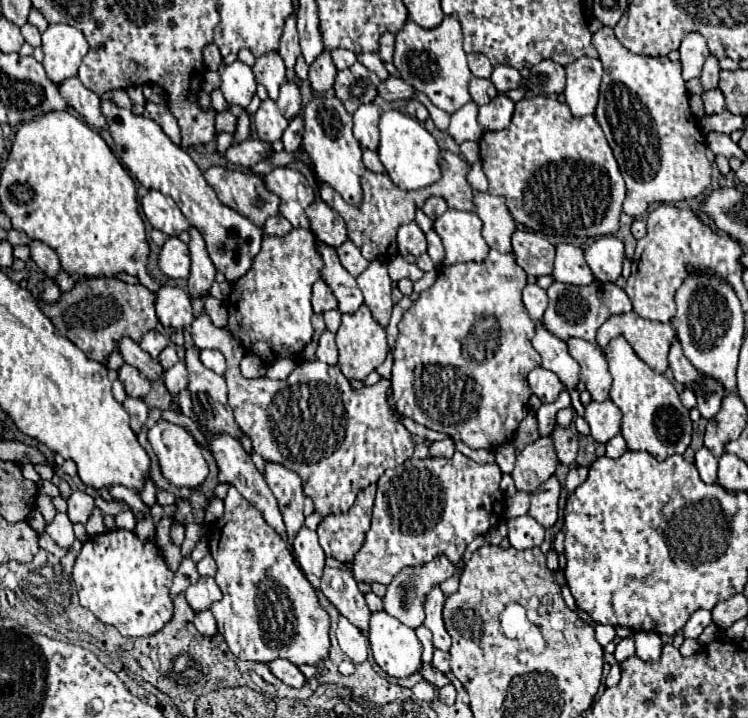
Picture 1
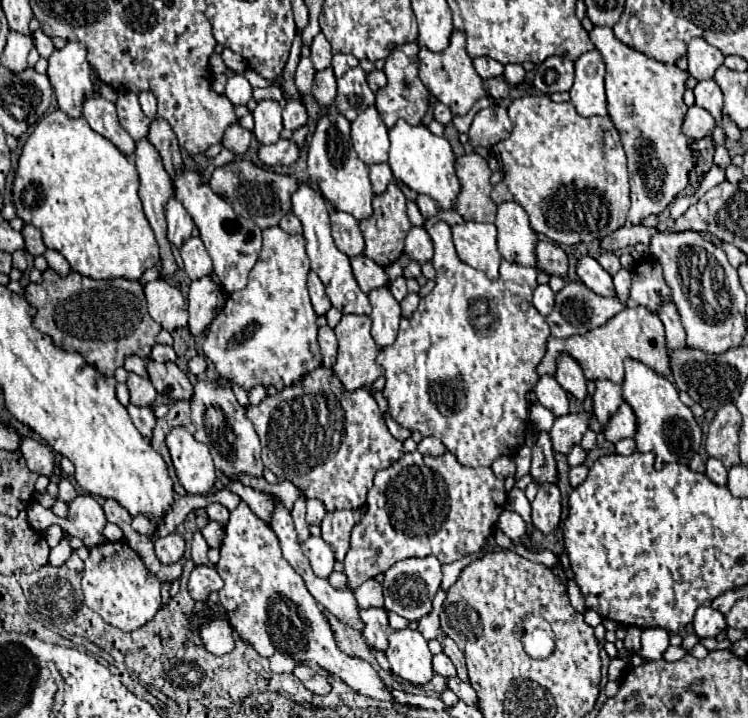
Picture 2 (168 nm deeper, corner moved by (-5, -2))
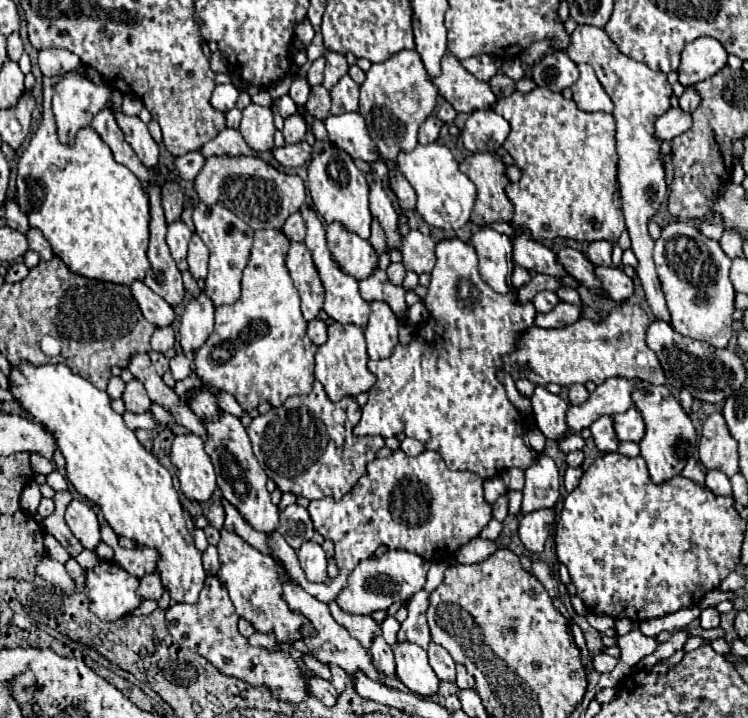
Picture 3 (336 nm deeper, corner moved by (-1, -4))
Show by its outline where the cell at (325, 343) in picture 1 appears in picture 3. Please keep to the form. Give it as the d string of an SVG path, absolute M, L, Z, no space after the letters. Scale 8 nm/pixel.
M313 319L313 321L309 321L309 325L307 325L307 335L311 337L311 341L315 343L315 345L323 345L325 341L327 341L327 325L321 321L321 319Z

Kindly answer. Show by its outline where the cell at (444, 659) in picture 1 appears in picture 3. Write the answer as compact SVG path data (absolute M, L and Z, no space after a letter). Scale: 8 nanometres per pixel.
M431 641L427 653L429 653L429 665L437 673L437 677L441 681L455 681L455 661L449 655L449 651Z

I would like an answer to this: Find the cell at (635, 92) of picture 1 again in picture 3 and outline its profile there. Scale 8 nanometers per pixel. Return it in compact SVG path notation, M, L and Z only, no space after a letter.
M577 25L571 33L571 43L567 55L575 63L589 63L609 97L613 99L613 119L617 125L615 141L619 153L619 187L623 201L623 215L627 223L627 231L631 235L631 249L639 261L637 275L643 283L647 303L653 309L655 317L661 321L669 321L669 311L665 305L665 297L655 273L653 265L653 239L647 233L647 223L651 215L659 209L659 205L667 199L667 183L665 169L661 161L661 141L653 133L653 123L659 115L663 115L671 105L669 99L673 95L667 75L661 71L649 69L645 63L639 63L627 55L623 55L617 45L607 37L607 33L599 27Z

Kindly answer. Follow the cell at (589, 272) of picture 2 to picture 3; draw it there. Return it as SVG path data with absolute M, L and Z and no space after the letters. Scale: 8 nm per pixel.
M597 267L597 277L603 283L603 289L615 303L623 303L635 293L635 281L625 275L619 267Z

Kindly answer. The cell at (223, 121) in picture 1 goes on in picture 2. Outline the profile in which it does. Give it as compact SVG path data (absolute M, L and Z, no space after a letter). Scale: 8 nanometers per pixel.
M233 123L225 135L223 135L223 145L225 149L231 149L235 151L237 155L243 155L249 147L249 141L251 141L251 131L243 129L239 123Z

